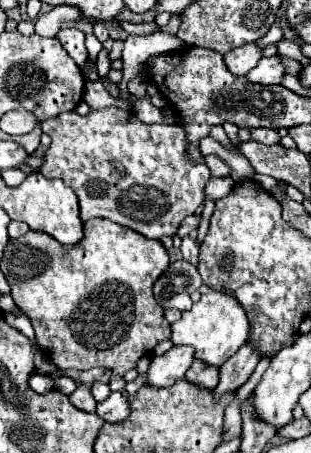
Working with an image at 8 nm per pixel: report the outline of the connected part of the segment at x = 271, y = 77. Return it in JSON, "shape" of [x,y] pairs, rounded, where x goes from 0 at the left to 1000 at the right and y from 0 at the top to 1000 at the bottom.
{"shape":[[[894,124],[842,128],[817,155],[797,159],[797,172],[823,185],[900,185],[920,163],[913,141],[900,137]]]}

